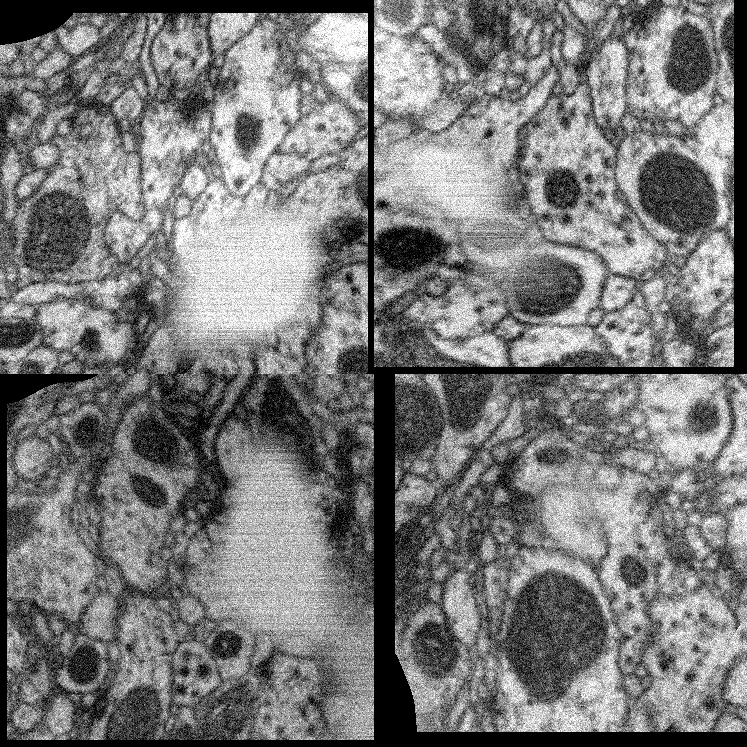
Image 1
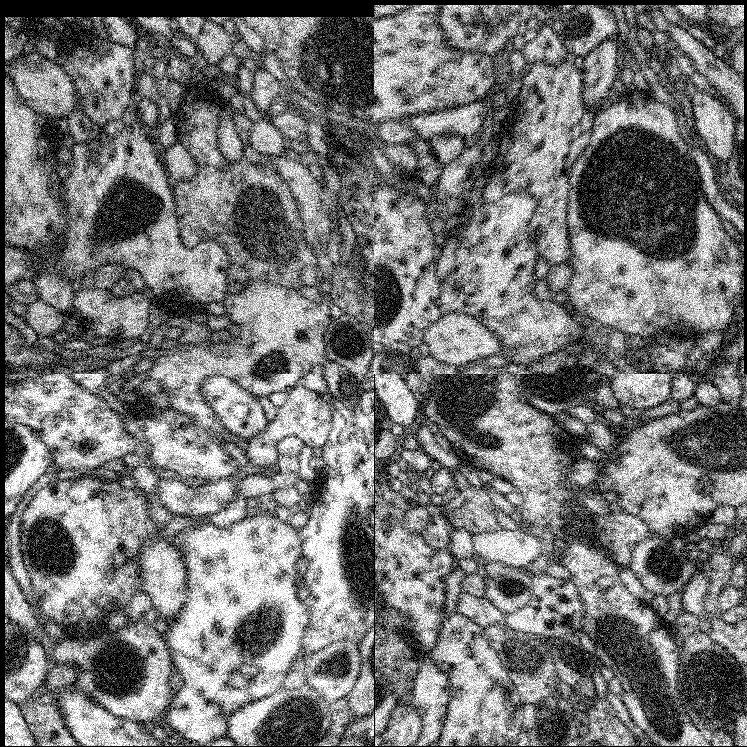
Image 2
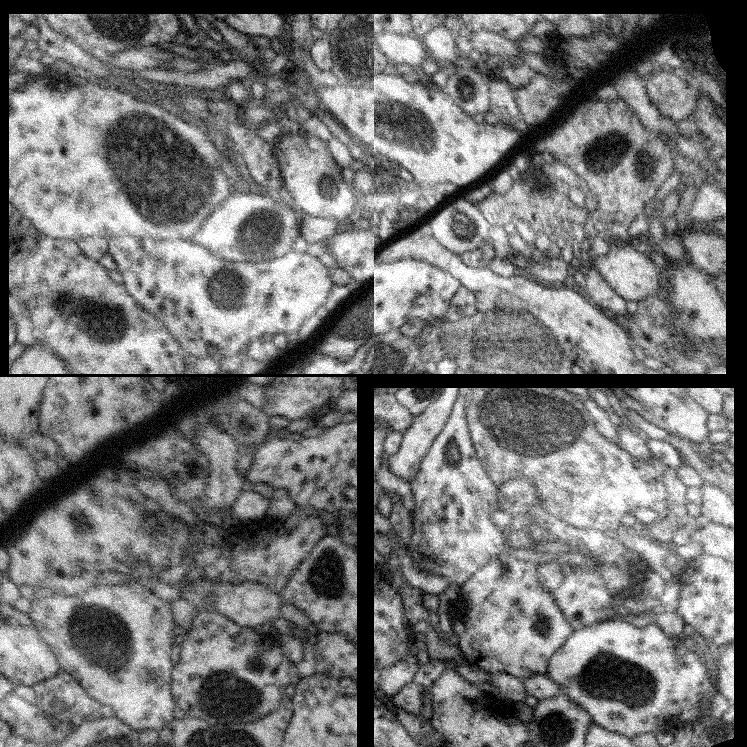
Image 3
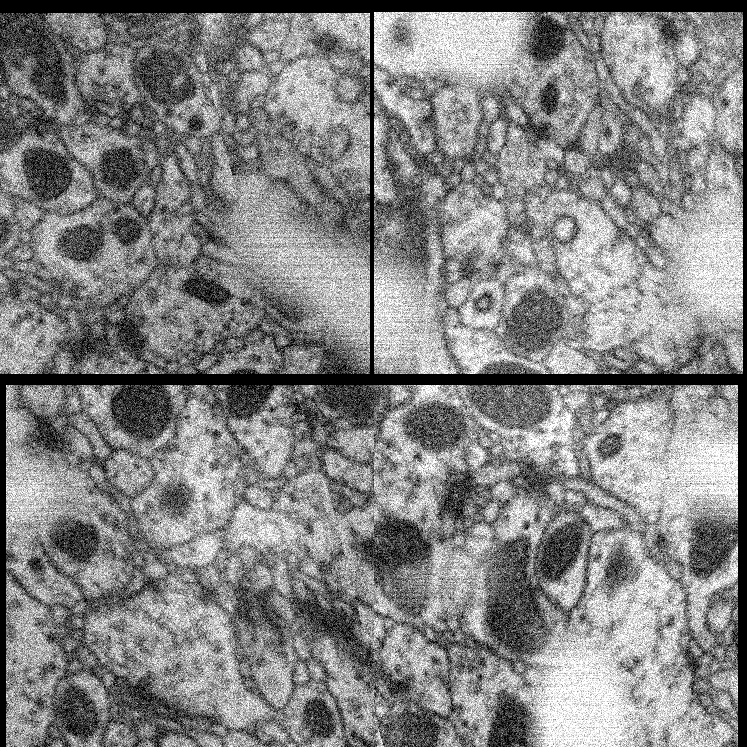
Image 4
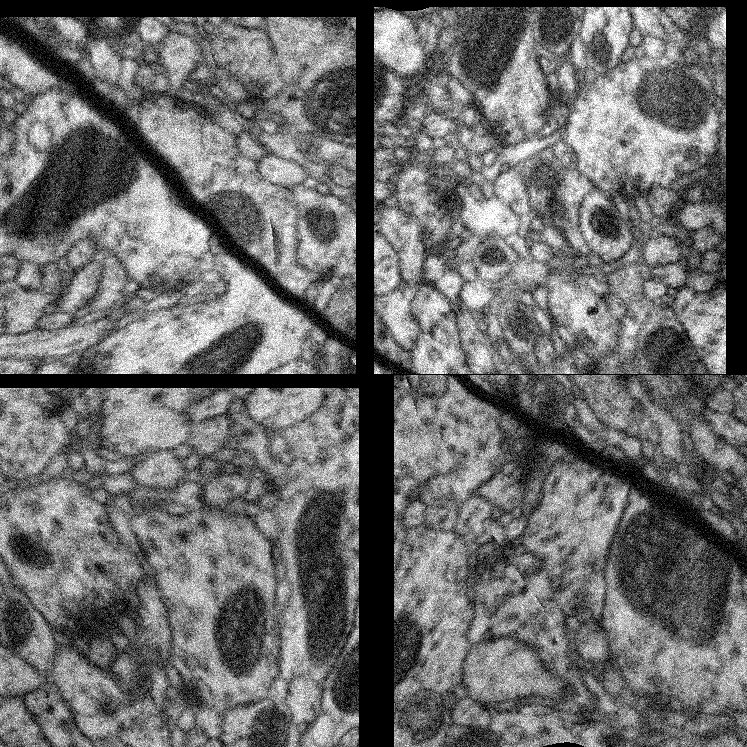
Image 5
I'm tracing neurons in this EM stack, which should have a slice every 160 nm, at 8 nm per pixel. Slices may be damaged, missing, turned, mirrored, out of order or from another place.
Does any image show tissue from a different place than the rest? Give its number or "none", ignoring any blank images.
none

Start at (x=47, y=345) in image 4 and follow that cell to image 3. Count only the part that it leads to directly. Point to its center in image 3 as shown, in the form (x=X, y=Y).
(x=341, y=741)

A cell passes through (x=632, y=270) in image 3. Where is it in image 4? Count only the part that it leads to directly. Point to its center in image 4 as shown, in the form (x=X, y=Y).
(x=458, y=113)

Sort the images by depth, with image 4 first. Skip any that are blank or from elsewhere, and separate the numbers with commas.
4, 3, 1, 2, 5

